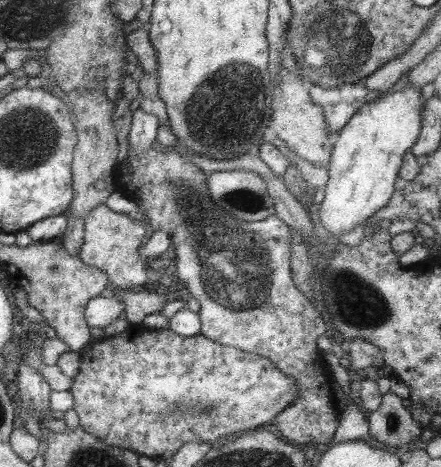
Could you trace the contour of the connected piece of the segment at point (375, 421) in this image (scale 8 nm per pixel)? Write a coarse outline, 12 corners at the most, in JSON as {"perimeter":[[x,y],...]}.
{"perimeter":[[389,391],[369,413],[369,434],[406,448],[422,432]]}

